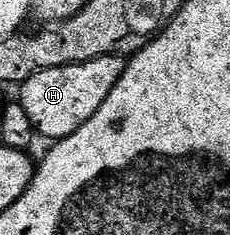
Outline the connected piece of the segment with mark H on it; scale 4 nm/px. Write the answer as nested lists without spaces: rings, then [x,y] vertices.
[[[102,56],[73,66],[41,70],[30,76],[18,89],[17,102],[25,106],[36,133],[42,139],[44,136],[47,142],[58,142],[81,130],[81,126],[85,126],[85,122],[89,122],[89,118],[101,110],[105,98],[109,98],[113,86],[117,86],[124,67],[124,57]]]

